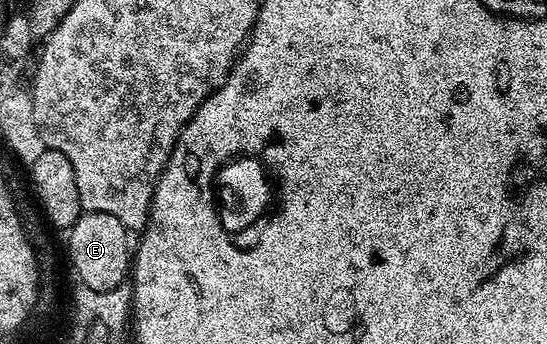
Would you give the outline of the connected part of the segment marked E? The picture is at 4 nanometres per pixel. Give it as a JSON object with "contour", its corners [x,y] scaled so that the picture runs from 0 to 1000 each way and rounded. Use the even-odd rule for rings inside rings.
{"contour":[[[152,616],[130,666],[124,666],[126,750],[157,837],[190,849],[219,837],[234,811],[239,770],[239,712],[236,715],[236,669],[203,622],[183,616]]]}

